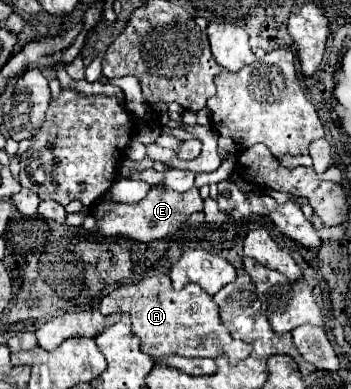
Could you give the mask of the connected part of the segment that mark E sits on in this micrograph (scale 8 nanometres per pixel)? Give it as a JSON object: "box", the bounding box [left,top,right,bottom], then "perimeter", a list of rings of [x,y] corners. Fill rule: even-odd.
{"box":[88,184,202,242],"perimeter":[[[160,184],[160,186],[152,186],[150,192],[146,194],[146,198],[136,204],[120,204],[120,202],[114,202],[110,198],[110,194],[104,194],[88,210],[98,220],[98,234],[100,236],[104,236],[104,238],[126,236],[126,238],[132,238],[138,242],[152,242],[158,238],[166,238],[168,234],[174,234],[190,214],[200,212],[202,198],[198,194],[198,188],[190,188],[188,192],[180,194],[180,192],[174,192],[172,188]]]}

